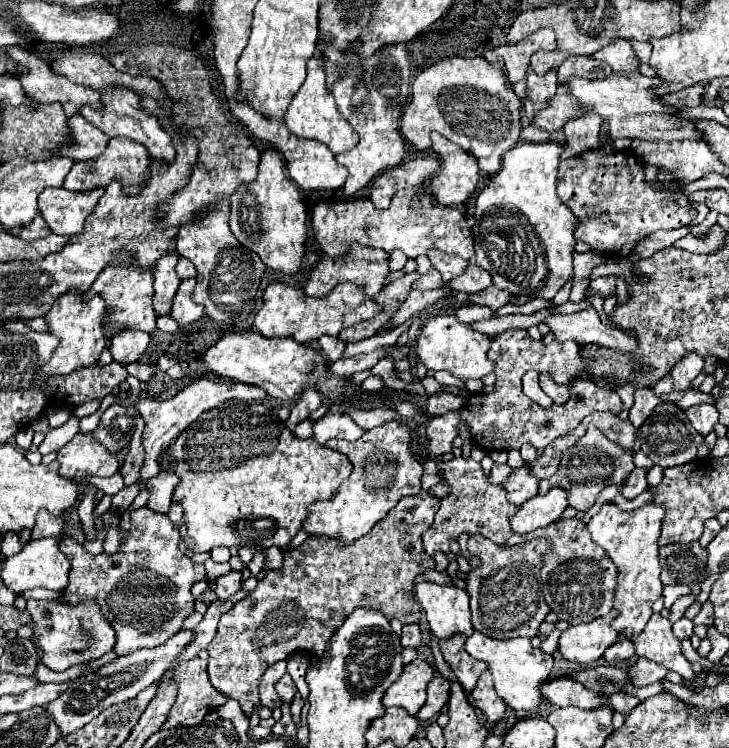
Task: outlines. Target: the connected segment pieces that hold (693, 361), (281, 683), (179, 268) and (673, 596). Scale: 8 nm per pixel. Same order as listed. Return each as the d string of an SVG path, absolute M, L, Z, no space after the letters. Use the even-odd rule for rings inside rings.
M690 353L690 357L684 357L680 361L680 365L674 365L674 369L670 371L670 377L674 381L674 387L672 391L674 393L680 393L680 391L686 391L692 387L694 379L704 371L704 361L696 355L696 353Z
M286 673L275 685L276 691L282 699L290 703L295 696L295 683L289 673Z
M180 257L176 265L176 273L180 279L190 279L190 277L196 277L196 267L186 257Z
M669 585L665 586L663 589L663 601L664 607L670 609L674 602L681 596L690 593L690 587L687 585Z

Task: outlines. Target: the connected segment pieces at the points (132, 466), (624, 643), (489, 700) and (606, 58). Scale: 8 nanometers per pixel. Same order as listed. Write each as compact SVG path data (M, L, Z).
M138 415L138 435L134 435L130 443L130 453L126 455L126 461L120 469L120 475L124 477L124 485L132 485L138 481L140 467L144 463L144 449L142 449L142 417Z
M620 635L620 637L618 637L618 641L616 641L612 647L608 647L608 649L606 649L604 659L606 659L606 661L626 661L626 659L634 657L634 653L636 653L636 651L634 651L632 641Z
M484 671L482 679L478 679L478 685L474 689L472 699L474 699L474 705L486 715L488 725L498 725L504 719L506 703L502 703L502 699L496 695L494 681L492 681L492 675L488 671Z
M618 39L618 41L610 43L608 47L600 49L592 57L608 63L614 73L622 73L622 75L638 73L638 67L640 67L640 61L638 61L636 53L634 53L630 41L626 41L626 39Z

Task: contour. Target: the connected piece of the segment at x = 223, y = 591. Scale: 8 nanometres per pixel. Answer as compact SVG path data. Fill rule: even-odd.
M230 571L228 575L222 575L216 579L216 595L220 601L228 599L230 595L234 595L242 585L242 575L240 571Z

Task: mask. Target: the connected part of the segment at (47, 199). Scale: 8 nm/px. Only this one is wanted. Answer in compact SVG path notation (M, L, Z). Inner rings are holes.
M50 187L38 195L38 209L52 233L72 237L82 233L84 221L102 197L102 191L104 189L74 193L64 187Z

